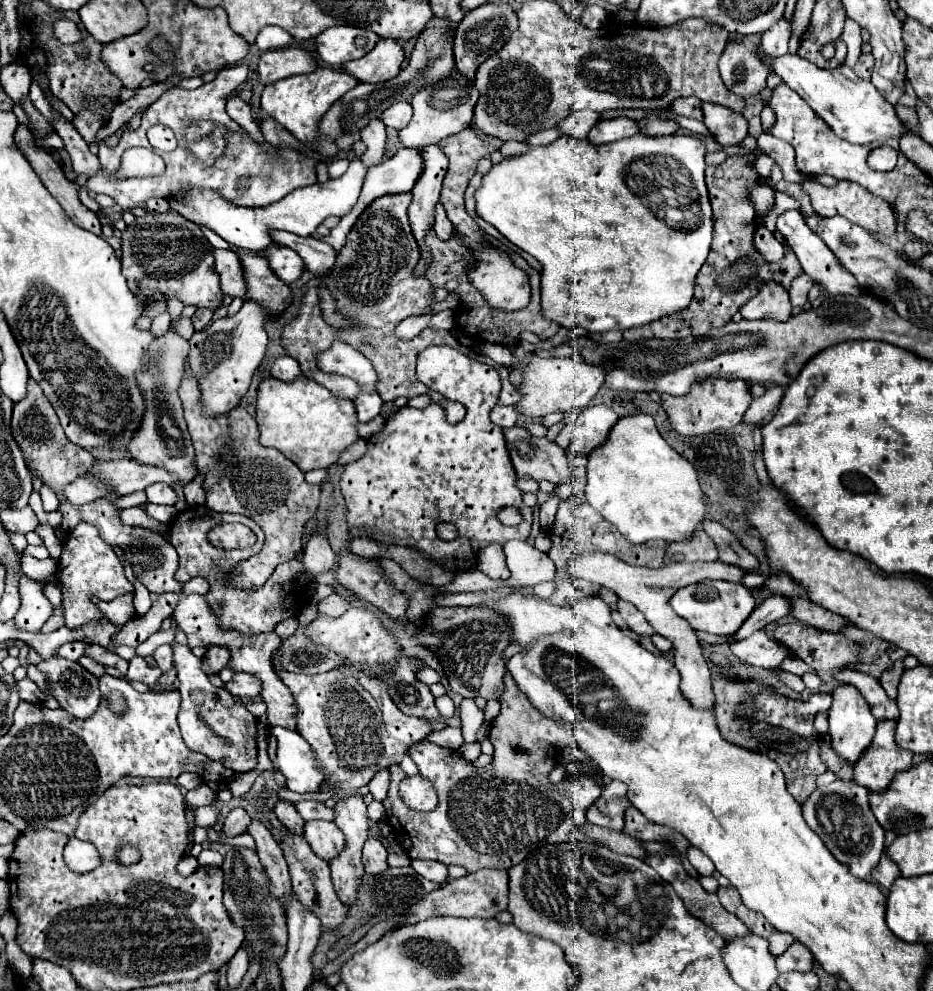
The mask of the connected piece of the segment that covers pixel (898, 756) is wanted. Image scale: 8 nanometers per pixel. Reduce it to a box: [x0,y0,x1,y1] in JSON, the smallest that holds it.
[854,721,911,791]

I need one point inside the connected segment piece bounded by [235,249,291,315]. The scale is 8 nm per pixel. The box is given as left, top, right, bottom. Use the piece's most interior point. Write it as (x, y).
(263, 285)

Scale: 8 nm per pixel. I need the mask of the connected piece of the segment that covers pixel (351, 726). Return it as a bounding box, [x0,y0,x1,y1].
[273,607,431,905]

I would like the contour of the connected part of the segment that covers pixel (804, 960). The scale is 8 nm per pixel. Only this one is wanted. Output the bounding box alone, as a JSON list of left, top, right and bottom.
[775,941,813,973]

